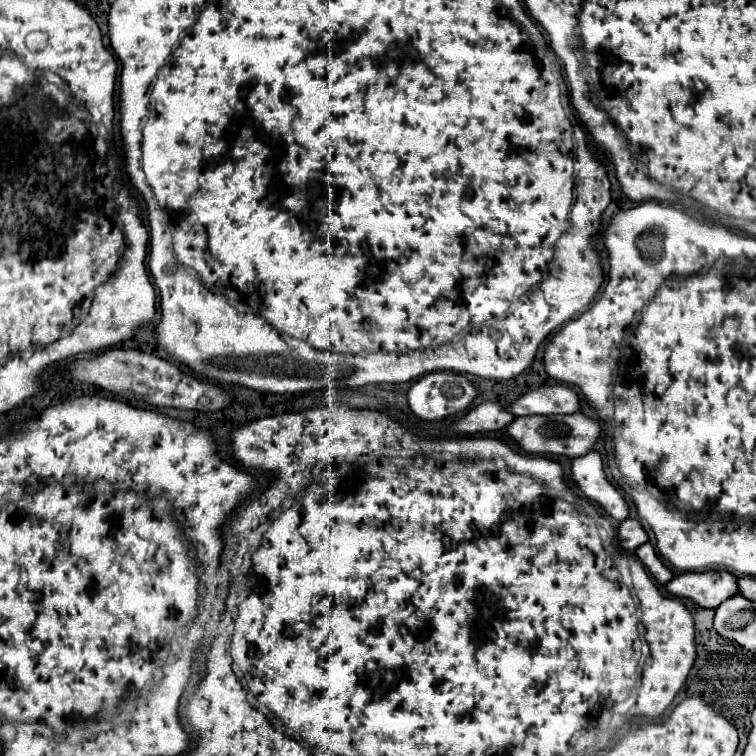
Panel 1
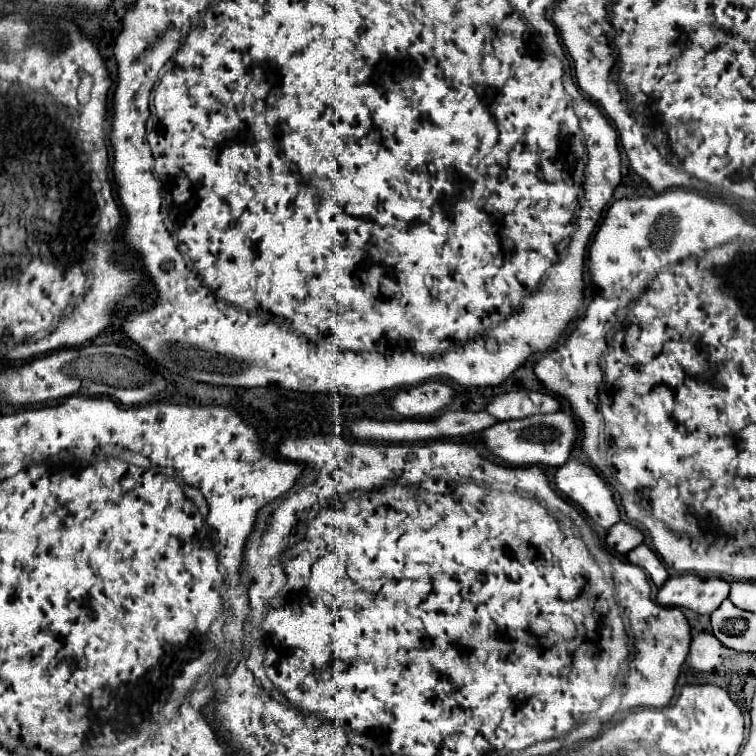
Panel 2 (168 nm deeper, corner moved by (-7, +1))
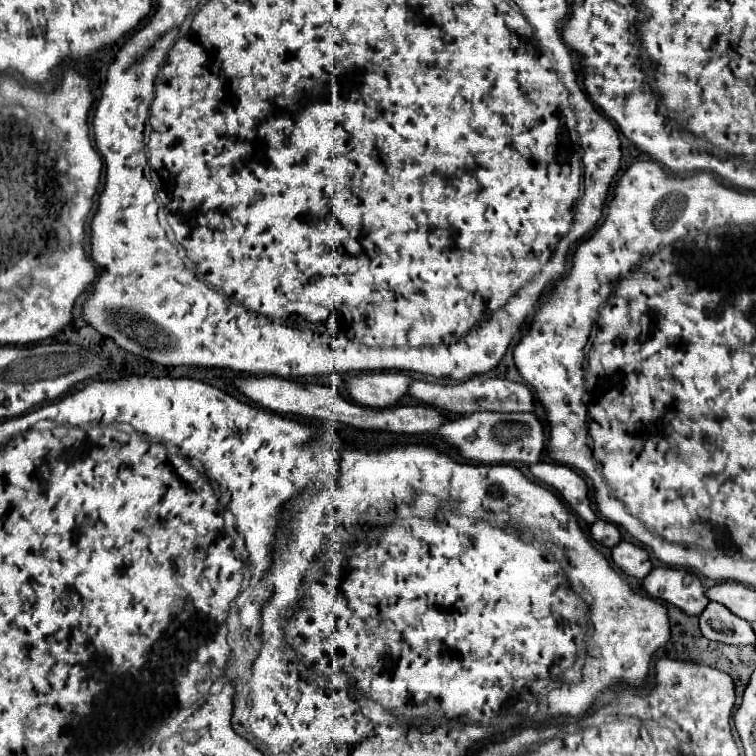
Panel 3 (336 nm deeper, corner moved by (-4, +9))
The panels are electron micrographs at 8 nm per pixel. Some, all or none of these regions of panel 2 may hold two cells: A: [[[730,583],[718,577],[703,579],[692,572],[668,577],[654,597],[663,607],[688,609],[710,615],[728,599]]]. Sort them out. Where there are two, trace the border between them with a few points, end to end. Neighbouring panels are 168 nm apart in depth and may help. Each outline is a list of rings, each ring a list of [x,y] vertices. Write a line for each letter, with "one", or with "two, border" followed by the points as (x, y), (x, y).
A: one

